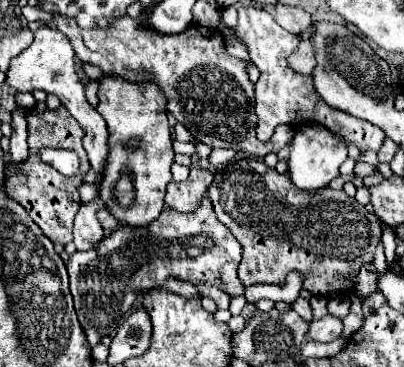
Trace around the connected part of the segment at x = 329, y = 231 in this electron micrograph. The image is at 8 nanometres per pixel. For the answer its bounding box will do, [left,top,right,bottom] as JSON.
[209,158,381,296]

